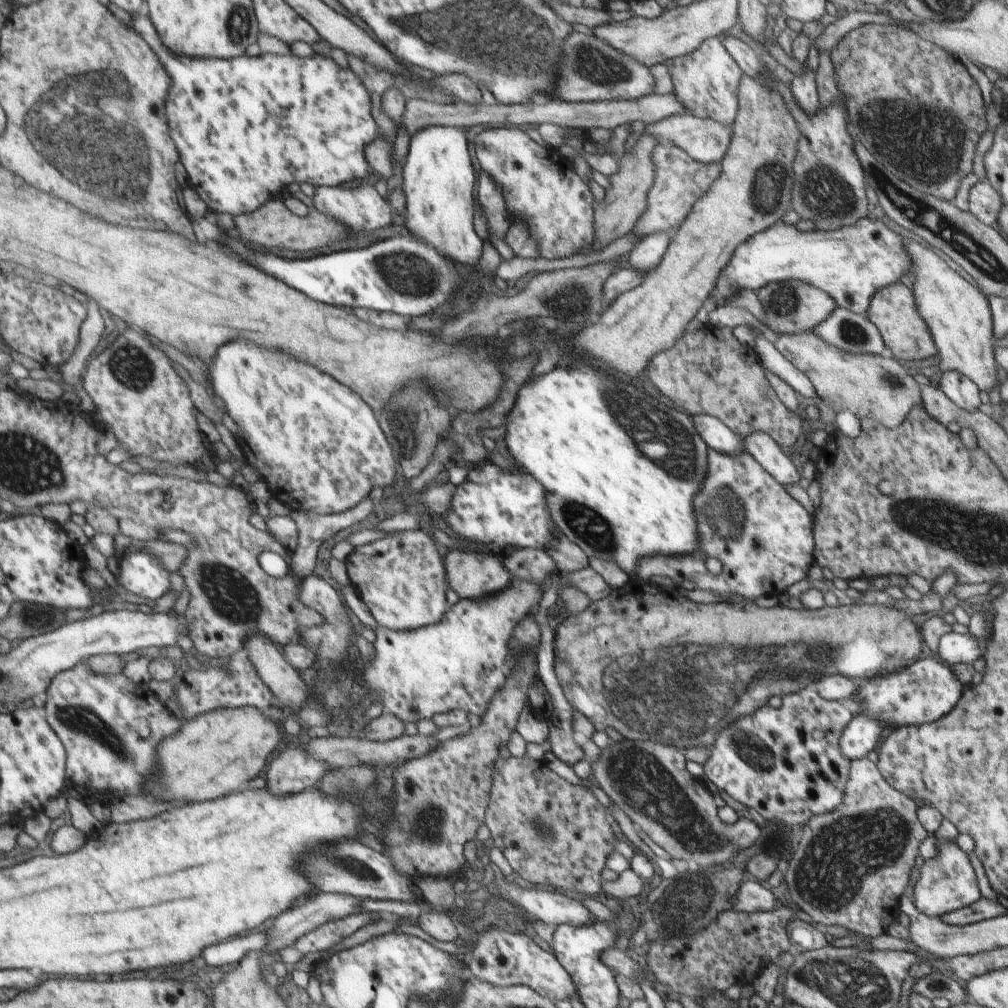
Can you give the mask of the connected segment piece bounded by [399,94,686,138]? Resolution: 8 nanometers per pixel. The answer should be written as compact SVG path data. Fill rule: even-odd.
M646 95L633 101L612 99L603 101L584 101L579 103L567 103L554 100L530 100L526 103L506 105L495 101L492 105L481 100L479 103L467 103L456 100L450 104L438 104L422 99L410 99L406 101L405 113L401 118L400 127L408 131L411 138L421 130L428 127L460 127L478 126L495 128L505 126L524 127L530 124L550 123L556 126L568 127L569 129L610 129L620 125L630 125L632 122L644 122L646 126L658 122L663 118L676 113L686 112L681 102L673 95Z

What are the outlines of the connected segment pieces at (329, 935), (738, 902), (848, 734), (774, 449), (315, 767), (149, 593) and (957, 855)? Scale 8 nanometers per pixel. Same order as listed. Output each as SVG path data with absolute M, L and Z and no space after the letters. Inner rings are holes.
M357 913L348 916L348 918L330 920L328 924L322 924L320 928L298 938L293 946L303 954L328 950L343 938L357 931L359 926L359 914Z
M745 881L737 888L737 892L729 898L735 911L755 913L760 911L771 911L778 906L778 901L763 883Z
M860 714L845 726L840 747L851 764L853 760L866 758L868 753L874 750L882 728L883 726L874 719Z
M754 432L741 439L745 450L753 455L758 464L773 475L783 487L797 484L796 482L801 479L792 460L782 452L781 446L768 434Z
M290 742L283 747L279 757L271 762L268 771L268 790L276 796L300 794L310 786L316 786L332 767L327 762L315 759L304 751L297 742Z
M140 550L122 560L123 576L118 583L128 591L155 601L172 590L171 571L153 553Z
M943 819L939 829L933 834L937 840L939 848L935 858L928 859L920 870L918 882L914 882L914 904L916 908L931 917L941 917L942 915L953 913L958 908L973 905L982 896L978 890L978 882L972 870L972 864L968 856L958 846L957 826L948 819Z

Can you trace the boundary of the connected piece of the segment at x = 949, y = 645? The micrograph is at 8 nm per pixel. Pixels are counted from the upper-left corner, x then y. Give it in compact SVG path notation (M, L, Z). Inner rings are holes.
M954 630L946 633L939 640L939 649L937 653L944 662L951 665L963 662L964 664L973 663L974 660L982 655L982 650L976 648L976 640L962 636L962 633L956 633Z

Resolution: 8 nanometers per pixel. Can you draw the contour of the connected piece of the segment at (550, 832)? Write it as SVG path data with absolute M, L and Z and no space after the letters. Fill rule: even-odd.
M511 756L504 761L499 757L495 762L489 806L485 812L491 839L495 847L502 851L512 870L528 885L598 896L603 890L600 872L614 842L614 834L604 818L604 808L592 792L568 783L550 771L545 761Z

